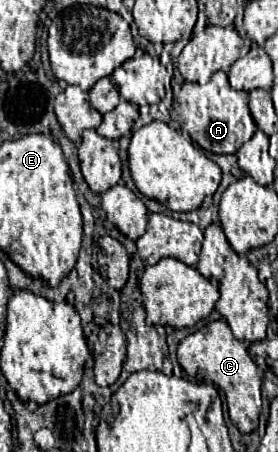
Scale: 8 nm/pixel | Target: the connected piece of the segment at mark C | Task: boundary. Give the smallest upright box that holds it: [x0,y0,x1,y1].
[178,321,262,433]

